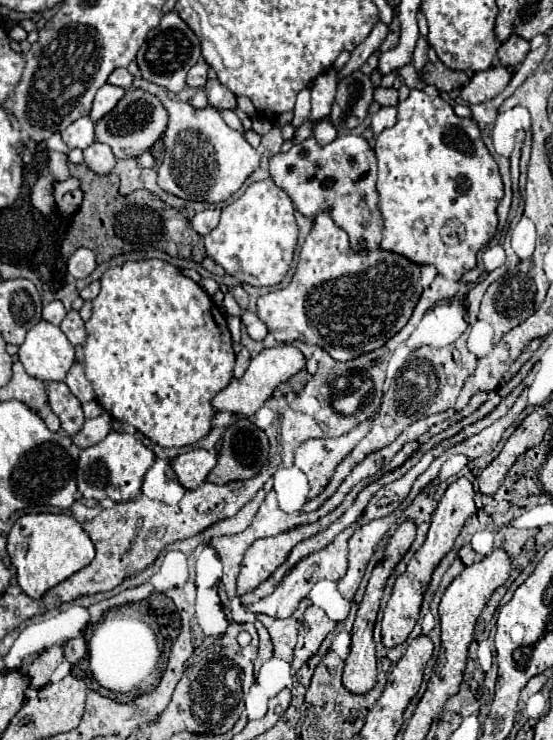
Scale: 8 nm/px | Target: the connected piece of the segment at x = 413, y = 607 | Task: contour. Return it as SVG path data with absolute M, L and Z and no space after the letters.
M460 477L458 481L454 481L452 485L448 485L444 497L440 499L434 515L432 515L432 525L428 529L428 537L424 541L424 545L414 553L414 557L408 563L406 573L402 573L392 589L390 601L384 609L384 617L382 617L382 643L384 647L396 647L400 643L404 643L410 635L410 631L414 629L416 621L418 621L418 613L420 613L420 605L422 605L422 597L426 587L430 585L432 573L438 567L440 559L454 547L456 537L460 535L464 521L476 511L474 505L474 487L466 477Z

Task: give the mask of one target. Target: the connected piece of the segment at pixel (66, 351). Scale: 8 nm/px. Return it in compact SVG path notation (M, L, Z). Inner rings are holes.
M40 321L28 331L26 341L20 345L18 359L28 375L42 379L44 383L64 381L74 363L74 345L60 327Z

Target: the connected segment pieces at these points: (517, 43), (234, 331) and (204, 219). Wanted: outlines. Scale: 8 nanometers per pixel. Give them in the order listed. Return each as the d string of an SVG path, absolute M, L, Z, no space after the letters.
M510 35L510 39L506 39L506 43L502 43L498 49L500 65L508 69L516 69L528 51L530 51L530 43L526 39L522 39L520 35Z
M227 316L226 317L228 329L231 333L232 341L240 343L241 341L241 322L239 317Z
M208 209L208 211L196 213L190 223L192 223L192 229L194 229L196 233L208 235L208 233L218 225L218 219L220 219L220 211L218 211L218 209Z

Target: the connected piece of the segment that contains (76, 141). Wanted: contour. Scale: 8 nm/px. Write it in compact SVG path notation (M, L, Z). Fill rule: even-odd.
M86 115L86 117L70 123L62 131L62 139L70 149L74 149L74 147L78 147L78 149L90 147L94 143L94 123L92 123L92 119Z

